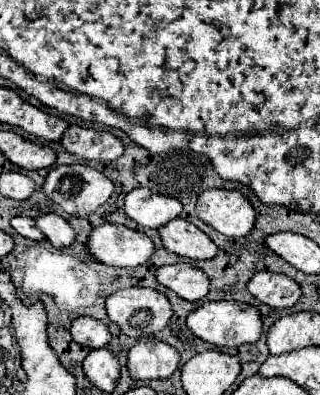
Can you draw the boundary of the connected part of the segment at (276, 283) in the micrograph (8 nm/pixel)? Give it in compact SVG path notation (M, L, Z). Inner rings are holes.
M271 271L255 273L247 283L247 291L261 303L275 309L289 309L301 297L299 285L293 279Z

